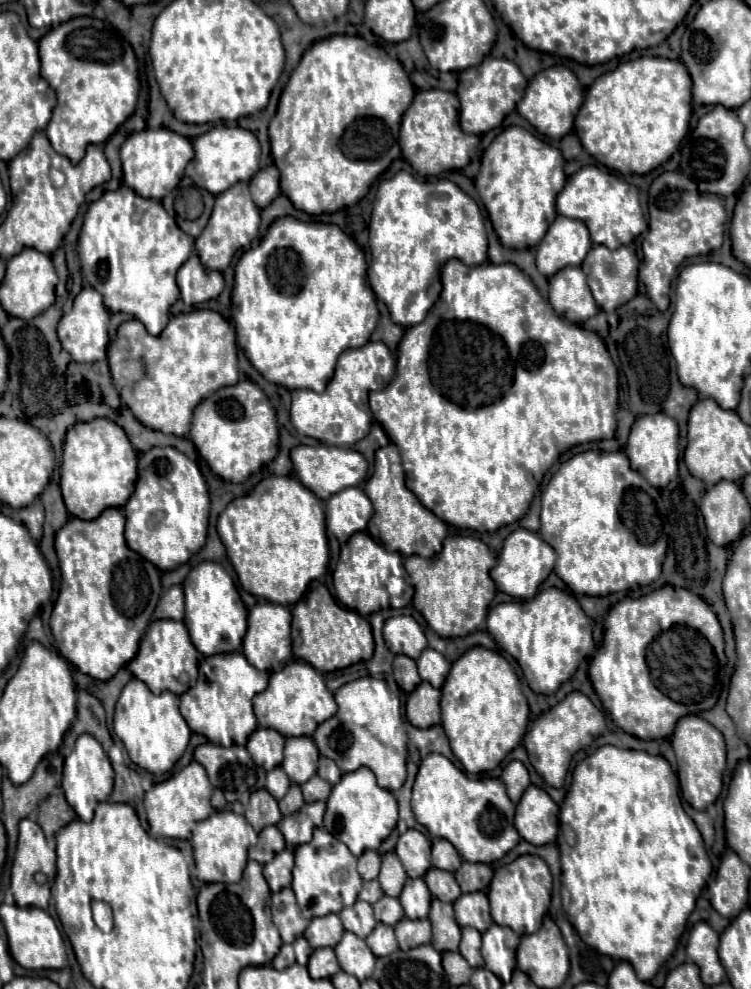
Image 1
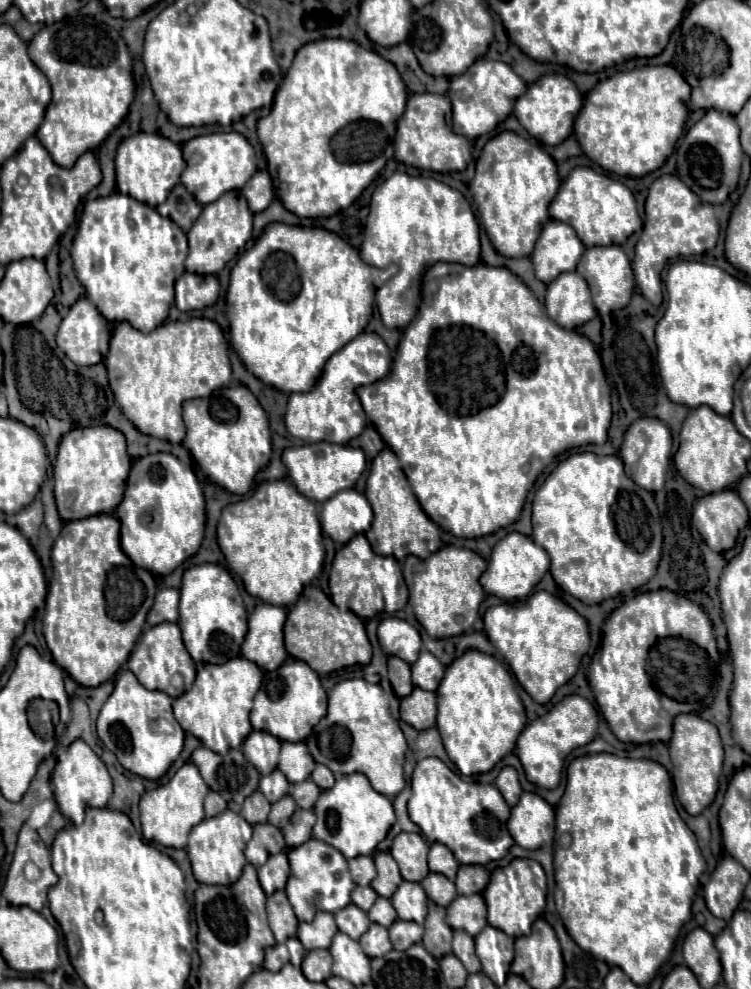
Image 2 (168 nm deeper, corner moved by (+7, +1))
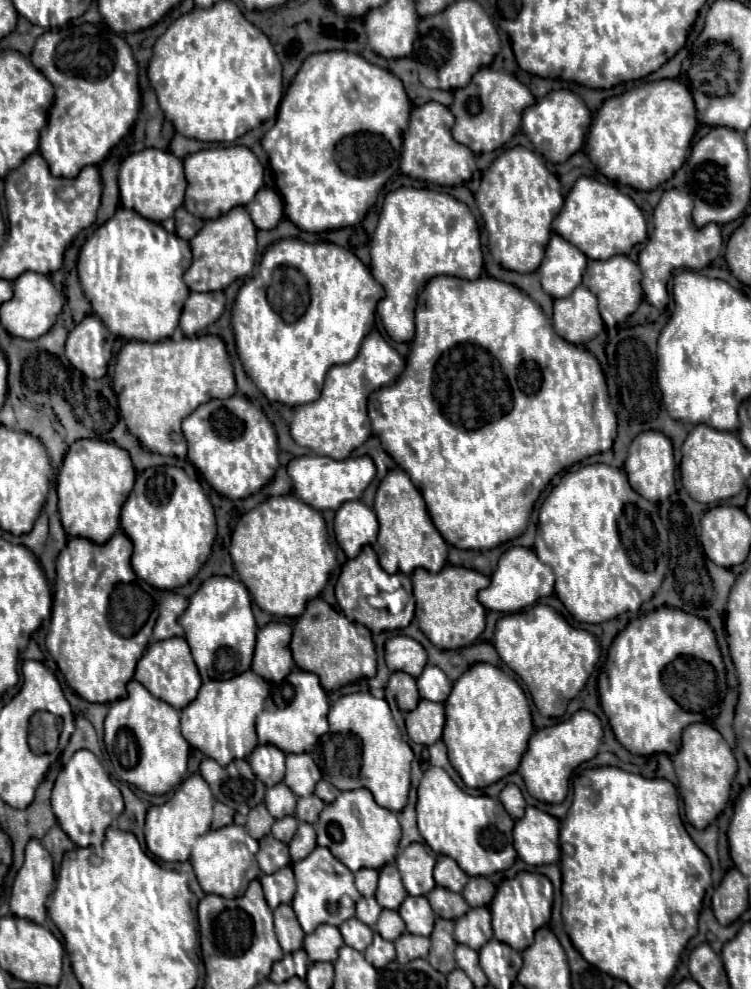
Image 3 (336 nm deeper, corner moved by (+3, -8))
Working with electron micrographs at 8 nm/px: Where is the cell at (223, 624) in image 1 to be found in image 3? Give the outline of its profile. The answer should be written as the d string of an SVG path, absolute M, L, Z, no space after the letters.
M210 577L190 597L186 613L178 619L186 631L196 667L204 679L226 681L250 669L256 641L256 621L246 585L232 577Z

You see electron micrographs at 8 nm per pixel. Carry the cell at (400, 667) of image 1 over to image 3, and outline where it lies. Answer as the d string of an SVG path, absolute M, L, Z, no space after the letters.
M400 671L392 673L386 689L396 697L400 711L412 711L420 701L420 695L416 689L416 679L410 677L408 673L400 673Z

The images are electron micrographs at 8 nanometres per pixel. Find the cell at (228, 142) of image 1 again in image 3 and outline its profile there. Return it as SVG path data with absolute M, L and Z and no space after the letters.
M242 145L214 147L192 153L184 159L184 173L188 181L184 207L200 219L216 219L238 205L244 207L254 199L254 193L258 193L258 189L264 185L262 179L264 171L260 161L248 147Z

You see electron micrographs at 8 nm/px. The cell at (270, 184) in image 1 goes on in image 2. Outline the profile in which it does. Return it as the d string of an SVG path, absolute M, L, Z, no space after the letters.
M256 172L248 182L246 188L242 188L242 194L246 196L250 210L262 212L268 208L268 204L274 200L274 188L272 188L272 180L268 176L268 172Z

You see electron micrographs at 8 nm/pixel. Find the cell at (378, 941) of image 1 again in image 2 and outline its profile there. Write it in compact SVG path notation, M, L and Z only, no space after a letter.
M370 924L370 928L360 938L360 944L362 944L366 956L370 956L370 958L384 956L386 952L392 950L392 944L388 938L388 928L382 928L380 924Z

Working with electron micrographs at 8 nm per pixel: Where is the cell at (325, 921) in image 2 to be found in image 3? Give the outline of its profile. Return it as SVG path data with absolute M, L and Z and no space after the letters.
M320 925L314 933L306 935L304 949L310 961L336 961L338 949L344 945L344 939L334 925Z

